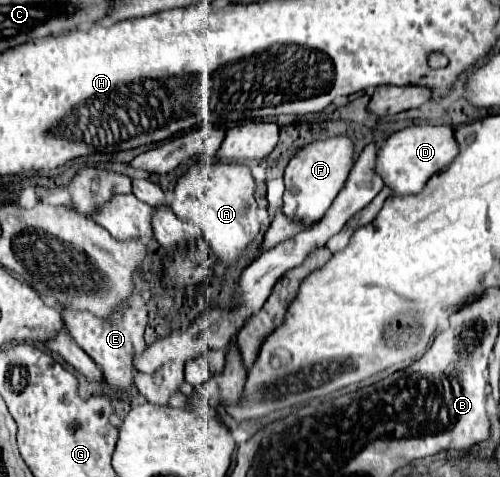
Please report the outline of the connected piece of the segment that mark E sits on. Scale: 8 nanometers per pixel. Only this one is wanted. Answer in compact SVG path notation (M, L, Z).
M140 279L138 283L134 283L134 287L138 287L138 295L134 295L130 303L124 303L122 315L110 315L110 319L98 319L88 311L74 311L70 307L60 307L60 315L62 319L66 319L66 331L96 361L96 365L102 367L102 373L114 391L130 389L134 381L132 355L140 353L146 347L144 329L148 323L148 311L146 311L146 301L142 299L142 287L146 287L146 283L142 283Z

